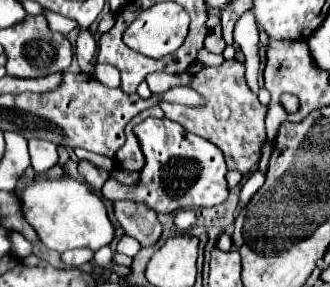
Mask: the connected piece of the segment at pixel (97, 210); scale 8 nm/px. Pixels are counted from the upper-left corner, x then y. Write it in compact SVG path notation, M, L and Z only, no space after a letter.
M64 173L62 177L46 179L28 179L26 187L16 193L24 219L38 233L40 241L58 253L76 247L90 247L98 251L104 245L110 245L114 239L114 227L108 221L106 207L100 197L96 197L84 183L76 181L72 175Z

